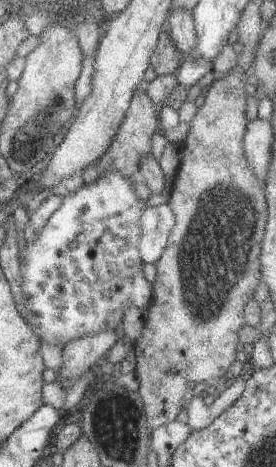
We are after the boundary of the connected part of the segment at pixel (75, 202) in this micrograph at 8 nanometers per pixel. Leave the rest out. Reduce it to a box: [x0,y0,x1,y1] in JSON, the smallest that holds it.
[18,170,147,350]

